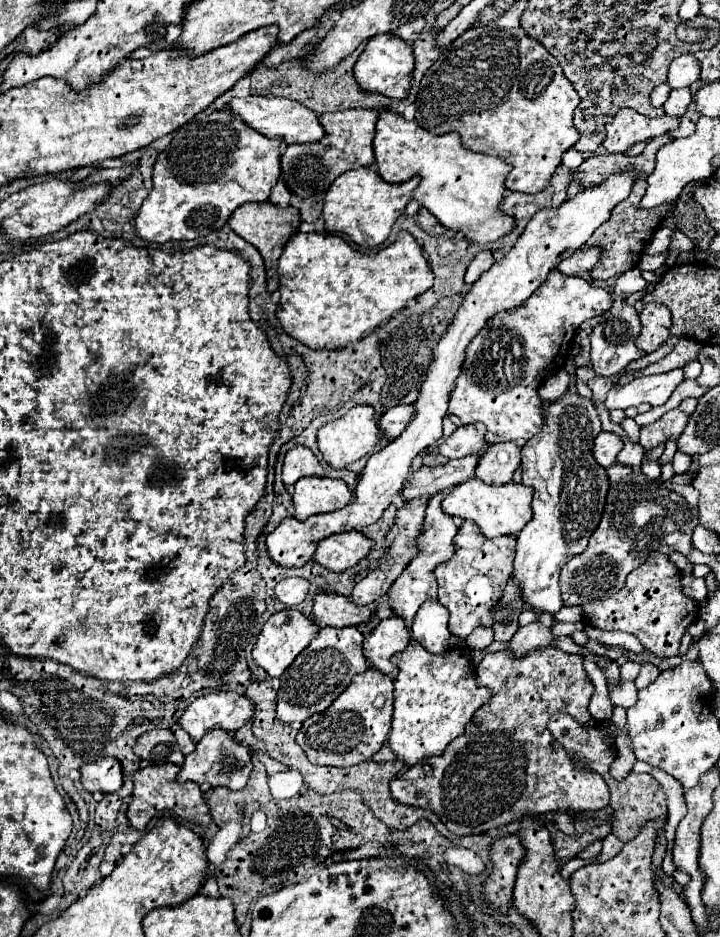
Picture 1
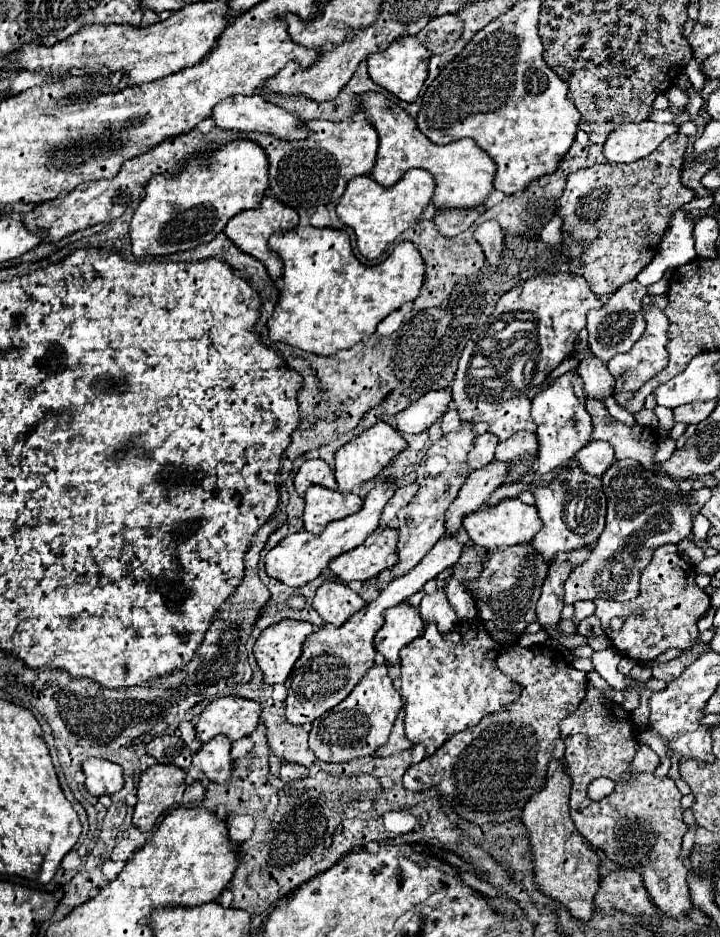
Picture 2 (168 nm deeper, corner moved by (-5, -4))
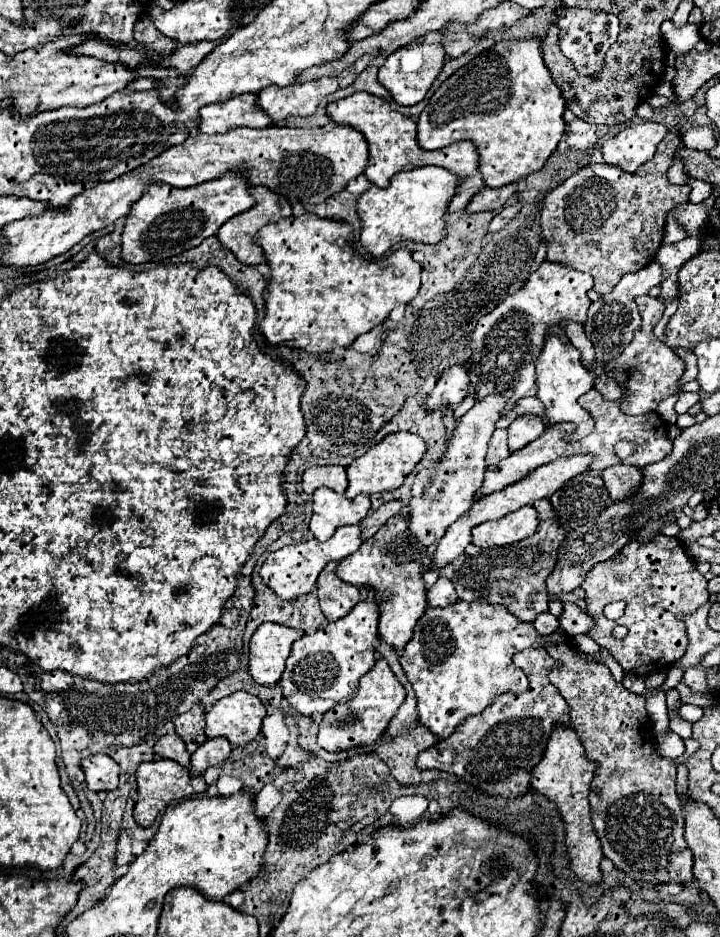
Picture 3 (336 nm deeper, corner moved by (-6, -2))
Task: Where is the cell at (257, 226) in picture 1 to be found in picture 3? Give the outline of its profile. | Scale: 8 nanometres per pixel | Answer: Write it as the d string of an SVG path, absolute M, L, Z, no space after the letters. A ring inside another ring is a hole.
M251 185L249 191L251 191L253 199L257 201L255 207L251 207L249 211L241 213L241 215L235 215L233 219L229 219L229 221L217 231L217 237L219 237L221 245L223 245L225 249L229 249L241 263L245 263L245 265L257 265L257 263L265 263L265 257L263 257L263 251L253 243L255 233L257 233L263 225L277 223L279 219L291 217L291 205L287 203L287 199L283 199L281 195L277 195L277 193L273 193L271 189L265 189L265 187L255 187L255 185Z

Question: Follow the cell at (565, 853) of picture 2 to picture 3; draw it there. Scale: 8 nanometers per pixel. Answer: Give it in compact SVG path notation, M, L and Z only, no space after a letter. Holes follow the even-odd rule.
M555 725L545 749L543 759L535 765L531 787L535 787L541 795L551 797L559 805L559 813L565 821L565 833L567 833L567 855L571 859L571 869L577 873L579 879L589 883L601 881L601 869L599 863L603 859L601 843L593 831L591 815L589 815L589 785L595 773L595 763L585 759L583 743L579 743L579 737L575 735L573 727L567 725Z

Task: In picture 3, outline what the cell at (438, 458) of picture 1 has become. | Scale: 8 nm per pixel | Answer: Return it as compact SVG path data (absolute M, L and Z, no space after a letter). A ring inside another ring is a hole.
M513 391L505 393L489 393L485 399L477 401L461 419L457 429L453 431L453 437L449 439L447 453L441 461L435 463L429 471L421 471L415 477L413 483L413 499L409 505L409 531L425 545L437 543L447 527L455 523L475 501L475 493L479 491L485 475L485 455L487 455L487 443L495 431L495 423L501 417L503 407L507 405L507 399L511 399Z

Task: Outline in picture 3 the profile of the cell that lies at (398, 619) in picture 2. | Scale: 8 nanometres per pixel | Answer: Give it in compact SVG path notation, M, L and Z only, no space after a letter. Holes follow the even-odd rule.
M399 513L391 517L371 539L363 541L363 545L349 557L345 557L337 567L337 577L351 585L367 585L373 591L381 591L386 600L379 604L379 639L389 643L395 649L403 649L415 629L417 619L427 609L427 591L423 581L423 567L427 565L427 547L413 539L411 531L407 531L409 517Z

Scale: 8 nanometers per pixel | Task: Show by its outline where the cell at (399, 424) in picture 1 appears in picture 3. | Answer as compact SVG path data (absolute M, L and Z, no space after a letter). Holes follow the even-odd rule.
M467 363L453 365L443 371L439 383L431 391L427 399L427 407L441 407L441 405L459 405L469 395L469 375Z

